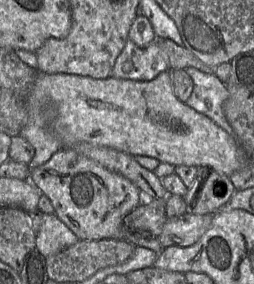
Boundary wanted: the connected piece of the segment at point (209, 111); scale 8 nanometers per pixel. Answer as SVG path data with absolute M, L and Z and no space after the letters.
M188 67L185 71L194 84L192 94L185 103L234 137L234 130L224 114L224 103L229 96L226 84L214 73L204 73L194 67Z

